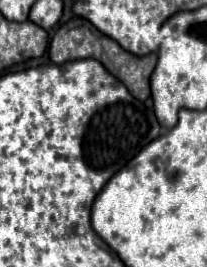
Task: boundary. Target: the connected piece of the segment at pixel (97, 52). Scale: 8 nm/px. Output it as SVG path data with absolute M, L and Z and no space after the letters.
M71 18L65 26L61 26L53 40L51 40L51 48L49 48L49 56L51 62L55 64L65 64L69 60L79 60L79 58L97 58L115 78L119 78L121 82L125 82L125 86L129 88L129 92L137 98L137 100L147 100L151 94L149 88L149 78L153 74L153 66L157 64L157 54L147 54L147 56L135 56L127 50L123 50L115 40L111 40L109 36L101 34L89 20L85 18Z

